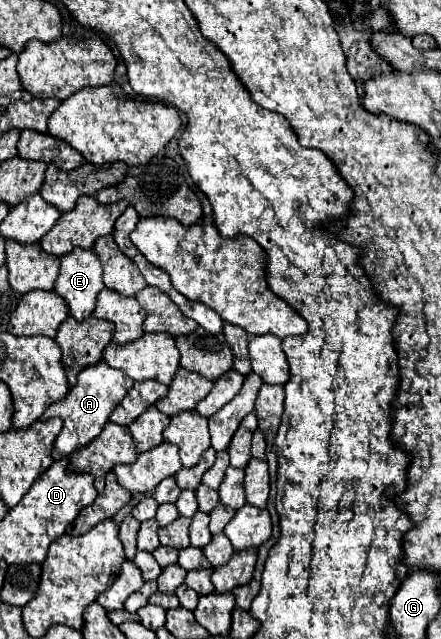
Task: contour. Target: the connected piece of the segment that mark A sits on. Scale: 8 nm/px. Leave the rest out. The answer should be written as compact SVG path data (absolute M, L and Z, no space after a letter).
M103 360L97 366L87 366L85 370L81 370L77 386L73 386L69 390L69 394L51 404L45 414L41 416L41 420L49 420L53 416L59 416L63 420L63 428L55 440L55 448L53 448L53 458L61 460L71 456L75 450L87 446L91 440L95 440L103 426L109 422L111 412L117 408L117 404L127 396L127 392L133 388L133 380L121 372L121 370L113 370L109 364L105 364Z

